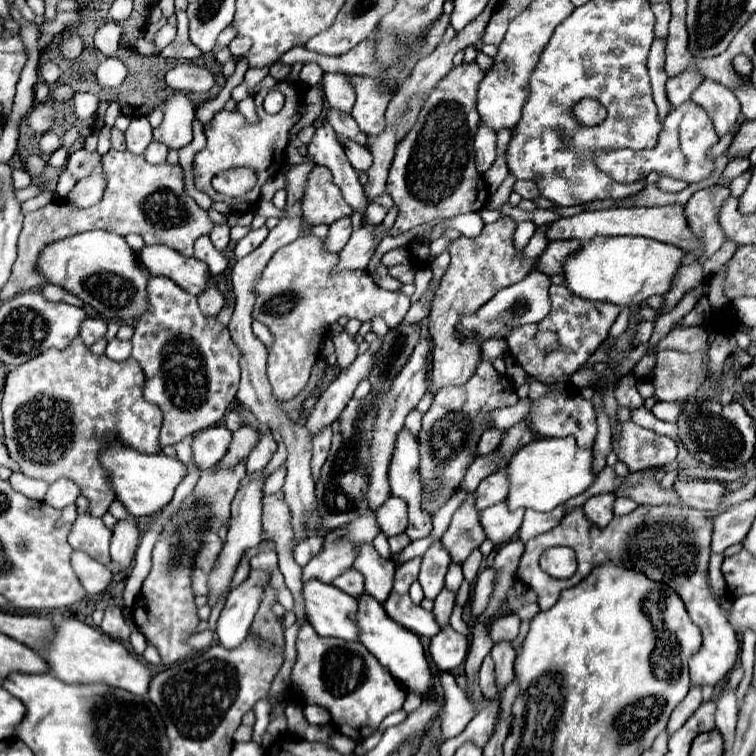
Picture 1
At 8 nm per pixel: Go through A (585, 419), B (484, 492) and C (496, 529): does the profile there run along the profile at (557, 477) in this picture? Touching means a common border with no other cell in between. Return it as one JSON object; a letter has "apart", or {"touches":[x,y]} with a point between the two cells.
{"A":{"touches":[565,437]},"B":{"touches":[509,484]},"C":{"touches":[513,509]}}

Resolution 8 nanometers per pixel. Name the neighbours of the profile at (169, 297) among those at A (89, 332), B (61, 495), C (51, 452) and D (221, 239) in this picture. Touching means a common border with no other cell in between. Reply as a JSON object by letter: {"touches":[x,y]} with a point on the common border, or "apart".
{"A":"apart","B":"apart","C":{"touches":[150,401]},"D":"apart"}

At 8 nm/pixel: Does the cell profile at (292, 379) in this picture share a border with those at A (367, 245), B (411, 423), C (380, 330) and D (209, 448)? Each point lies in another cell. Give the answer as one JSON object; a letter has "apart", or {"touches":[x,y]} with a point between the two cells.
{"A":{"touches":[344,270]},"B":"apart","C":{"touches":[381,318]},"D":"apart"}

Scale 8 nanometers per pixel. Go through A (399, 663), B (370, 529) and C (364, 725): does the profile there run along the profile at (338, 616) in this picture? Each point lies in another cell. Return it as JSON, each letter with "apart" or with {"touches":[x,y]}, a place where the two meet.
{"A":{"touches":[355,621]},"B":{"touches":[318,579]},"C":{"touches":[329,636]}}

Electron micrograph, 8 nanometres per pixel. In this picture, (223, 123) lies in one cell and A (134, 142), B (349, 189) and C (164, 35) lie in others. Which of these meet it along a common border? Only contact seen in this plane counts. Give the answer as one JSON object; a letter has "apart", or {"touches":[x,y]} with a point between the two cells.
{"A":"apart","B":{"touches":[283,154]},"C":"apart"}

